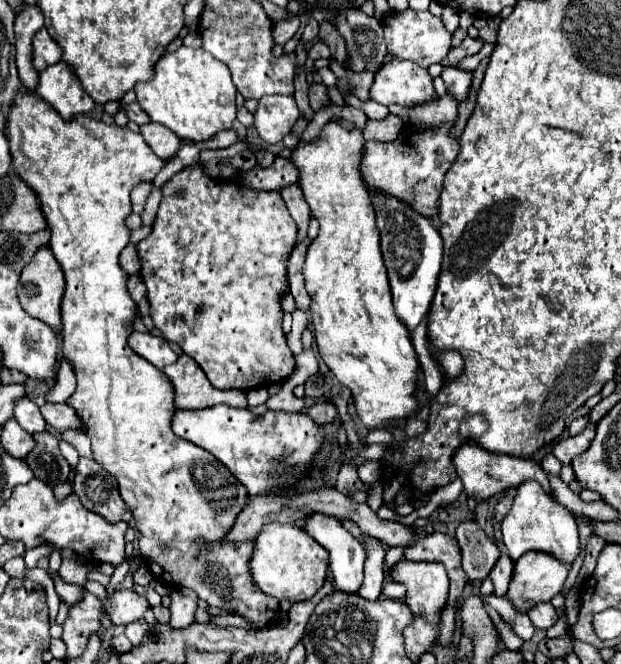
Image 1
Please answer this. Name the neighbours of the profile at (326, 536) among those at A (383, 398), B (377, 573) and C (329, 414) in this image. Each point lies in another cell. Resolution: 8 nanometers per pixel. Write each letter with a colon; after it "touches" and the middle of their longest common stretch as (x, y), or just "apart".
A: apart
B: touches (362, 569)
C: apart

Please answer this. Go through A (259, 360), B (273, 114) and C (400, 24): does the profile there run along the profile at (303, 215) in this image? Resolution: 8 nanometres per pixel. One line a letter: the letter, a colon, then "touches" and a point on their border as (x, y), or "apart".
A: touches (289, 214)
B: apart
C: apart

